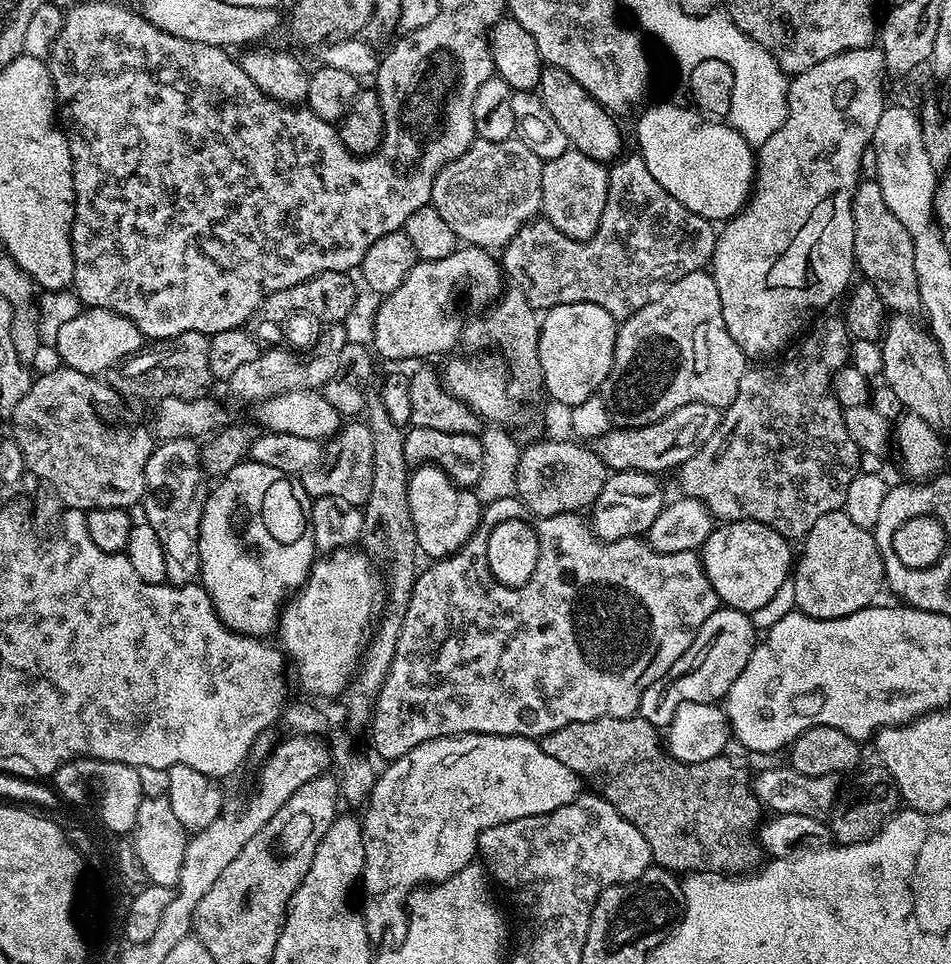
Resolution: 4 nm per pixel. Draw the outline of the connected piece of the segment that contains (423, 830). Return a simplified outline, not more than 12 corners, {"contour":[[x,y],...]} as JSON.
{"contour":[[535,739],[422,742],[362,812],[368,938],[582,781]]}

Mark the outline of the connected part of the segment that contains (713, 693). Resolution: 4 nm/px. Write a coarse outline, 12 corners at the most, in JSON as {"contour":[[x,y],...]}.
{"contour":[[717,607],[692,649],[642,694],[667,729],[682,702],[716,704],[758,643],[749,613]]}

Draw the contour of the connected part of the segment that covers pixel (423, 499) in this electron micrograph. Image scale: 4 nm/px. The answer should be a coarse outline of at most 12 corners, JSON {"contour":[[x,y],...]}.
{"contour":[[435,462],[411,469],[416,546],[435,562],[474,534],[482,501]]}

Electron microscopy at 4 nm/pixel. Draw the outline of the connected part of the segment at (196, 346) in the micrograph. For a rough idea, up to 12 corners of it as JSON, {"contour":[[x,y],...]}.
{"contour":[[187,332],[129,356],[112,384],[155,406],[209,395],[209,336]]}

